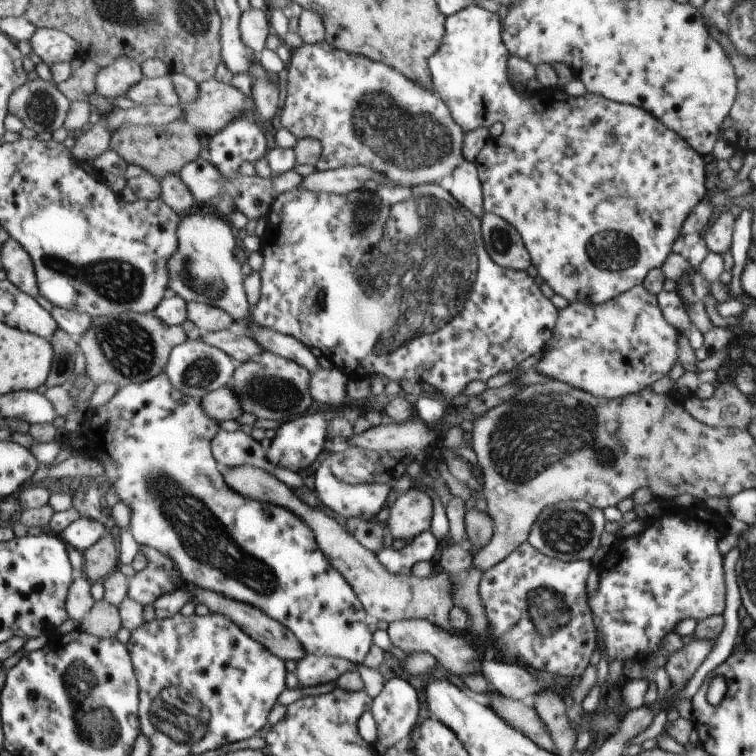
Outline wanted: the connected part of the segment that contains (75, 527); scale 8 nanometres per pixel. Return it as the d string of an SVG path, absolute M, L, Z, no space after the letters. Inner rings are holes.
M81 517L73 522L65 532L62 532L61 537L68 546L74 547L83 554L88 548L95 546L107 531L103 522Z

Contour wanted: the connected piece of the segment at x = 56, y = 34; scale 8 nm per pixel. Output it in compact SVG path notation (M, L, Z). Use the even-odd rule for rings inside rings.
M39 28L31 38L34 53L49 67L59 62L72 63L79 56L79 42L70 34L53 28Z

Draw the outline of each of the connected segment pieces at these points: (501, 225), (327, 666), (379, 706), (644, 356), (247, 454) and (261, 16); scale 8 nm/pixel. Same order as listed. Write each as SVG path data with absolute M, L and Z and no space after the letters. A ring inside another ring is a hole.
M483 212L480 217L481 240L488 248L489 258L507 269L525 270L530 264L530 256L520 234L496 214Z
M305 653L305 660L296 663L296 678L300 688L336 681L341 674L355 671L353 662L327 655Z
M399 678L384 681L383 688L373 698L371 716L377 729L377 752L384 754L393 744L403 740L417 718L417 692Z
M639 284L603 304L569 302L560 310L556 326L553 326L552 338L549 338L545 352L539 354L540 358L533 367L537 374L549 378L549 381L568 384L595 398L613 400L628 397L639 393L641 388L647 388L669 372L677 358L675 338L675 330L663 318L657 306L656 295L649 294L649 290Z
M221 429L213 439L212 450L216 460L229 468L240 466L254 466L274 474L288 484L293 490L305 488L303 478L291 469L275 466L267 460L267 451L261 446L259 440L246 433L245 429L225 431Z
M265 8L242 11L240 33L245 46L249 46L256 53L265 50L265 42L271 34L270 18L265 14Z

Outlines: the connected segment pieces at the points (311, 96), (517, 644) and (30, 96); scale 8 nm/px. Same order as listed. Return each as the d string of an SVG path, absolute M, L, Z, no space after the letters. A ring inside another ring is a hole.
M317 42L317 44L307 44L301 46L296 51L292 51L291 60L288 67L287 75L287 92L285 104L280 112L280 120L282 126L290 130L298 139L311 138L319 141L321 144L321 154L315 163L315 170L326 171L333 170L342 166L361 165L371 168L373 172L383 174L390 183L403 185L406 187L414 187L415 185L424 185L425 183L440 184L445 178L450 176L453 168L457 166L459 158L461 158L461 142L463 142L463 130L453 122L452 113L445 106L444 102L436 94L431 94L425 87L419 86L412 79L405 78L405 75L399 74L393 68L385 66L380 62L373 62L365 56L337 50L330 43Z
M527 541L517 546L503 561L481 574L477 592L485 618L487 619L487 638L489 638L486 657L491 657L503 664L519 662L534 671L549 672L559 676L577 678L583 674L589 656L595 648L595 630L593 630L593 614L589 604L585 602L585 578L591 570L589 561L563 562L556 558L549 558L535 550Z
M37 78L17 88L9 100L9 113L16 115L25 127L39 132L55 132L63 126L71 101L58 84Z

